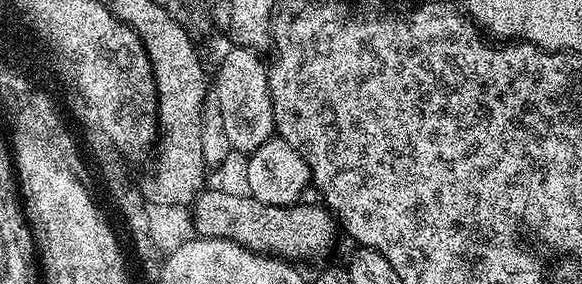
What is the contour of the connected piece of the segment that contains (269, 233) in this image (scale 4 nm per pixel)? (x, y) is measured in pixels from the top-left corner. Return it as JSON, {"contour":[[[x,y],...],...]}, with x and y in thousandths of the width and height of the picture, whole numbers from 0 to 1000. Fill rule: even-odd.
{"contour":[[[354,662],[328,725],[332,817],[338,835],[381,835],[392,849],[411,856],[421,877],[435,877],[442,891],[454,891],[464,905],[479,905],[498,926],[519,926],[536,905],[552,905],[572,863],[579,820],[582,835],[582,782],[557,718],[524,722],[460,722],[445,715],[426,687],[412,694],[407,680],[385,680],[380,665]]]}

